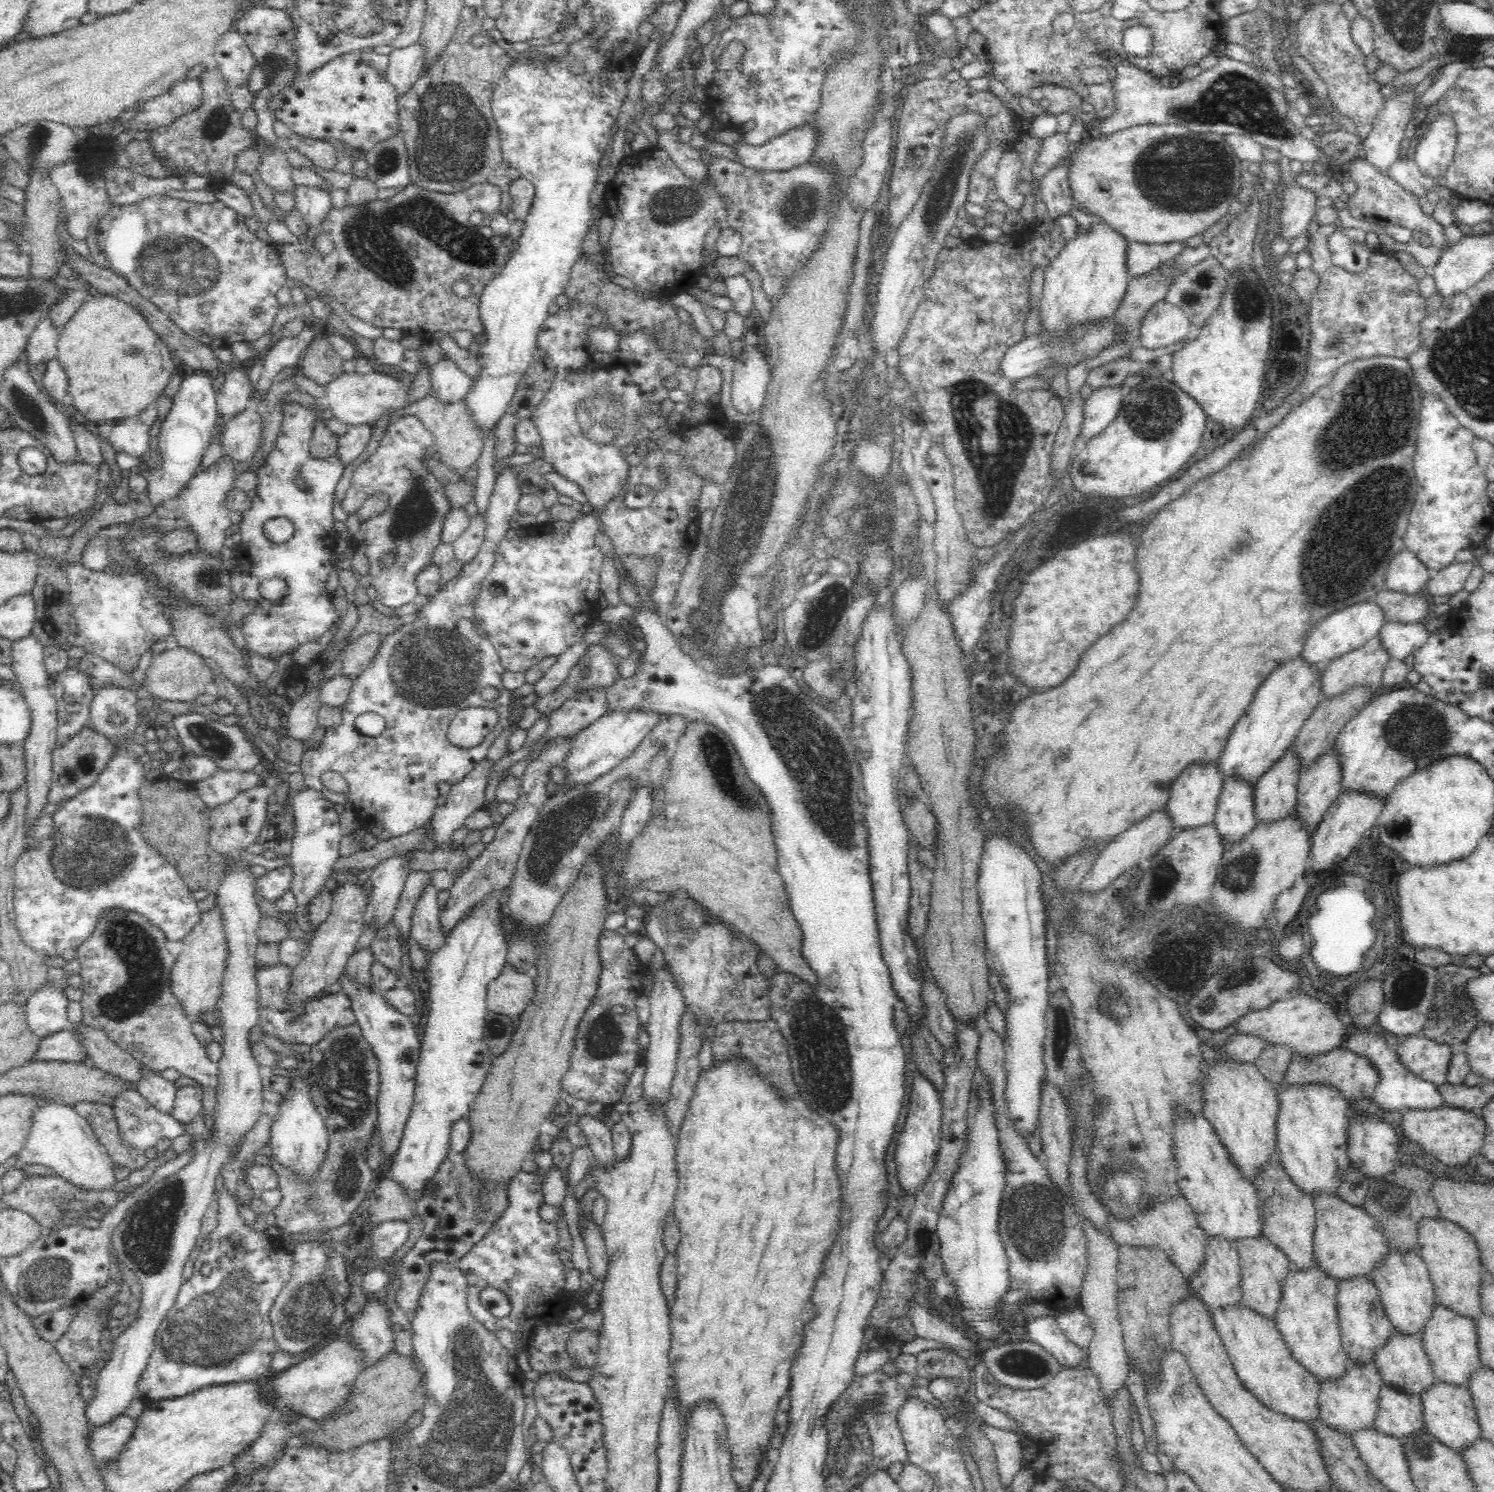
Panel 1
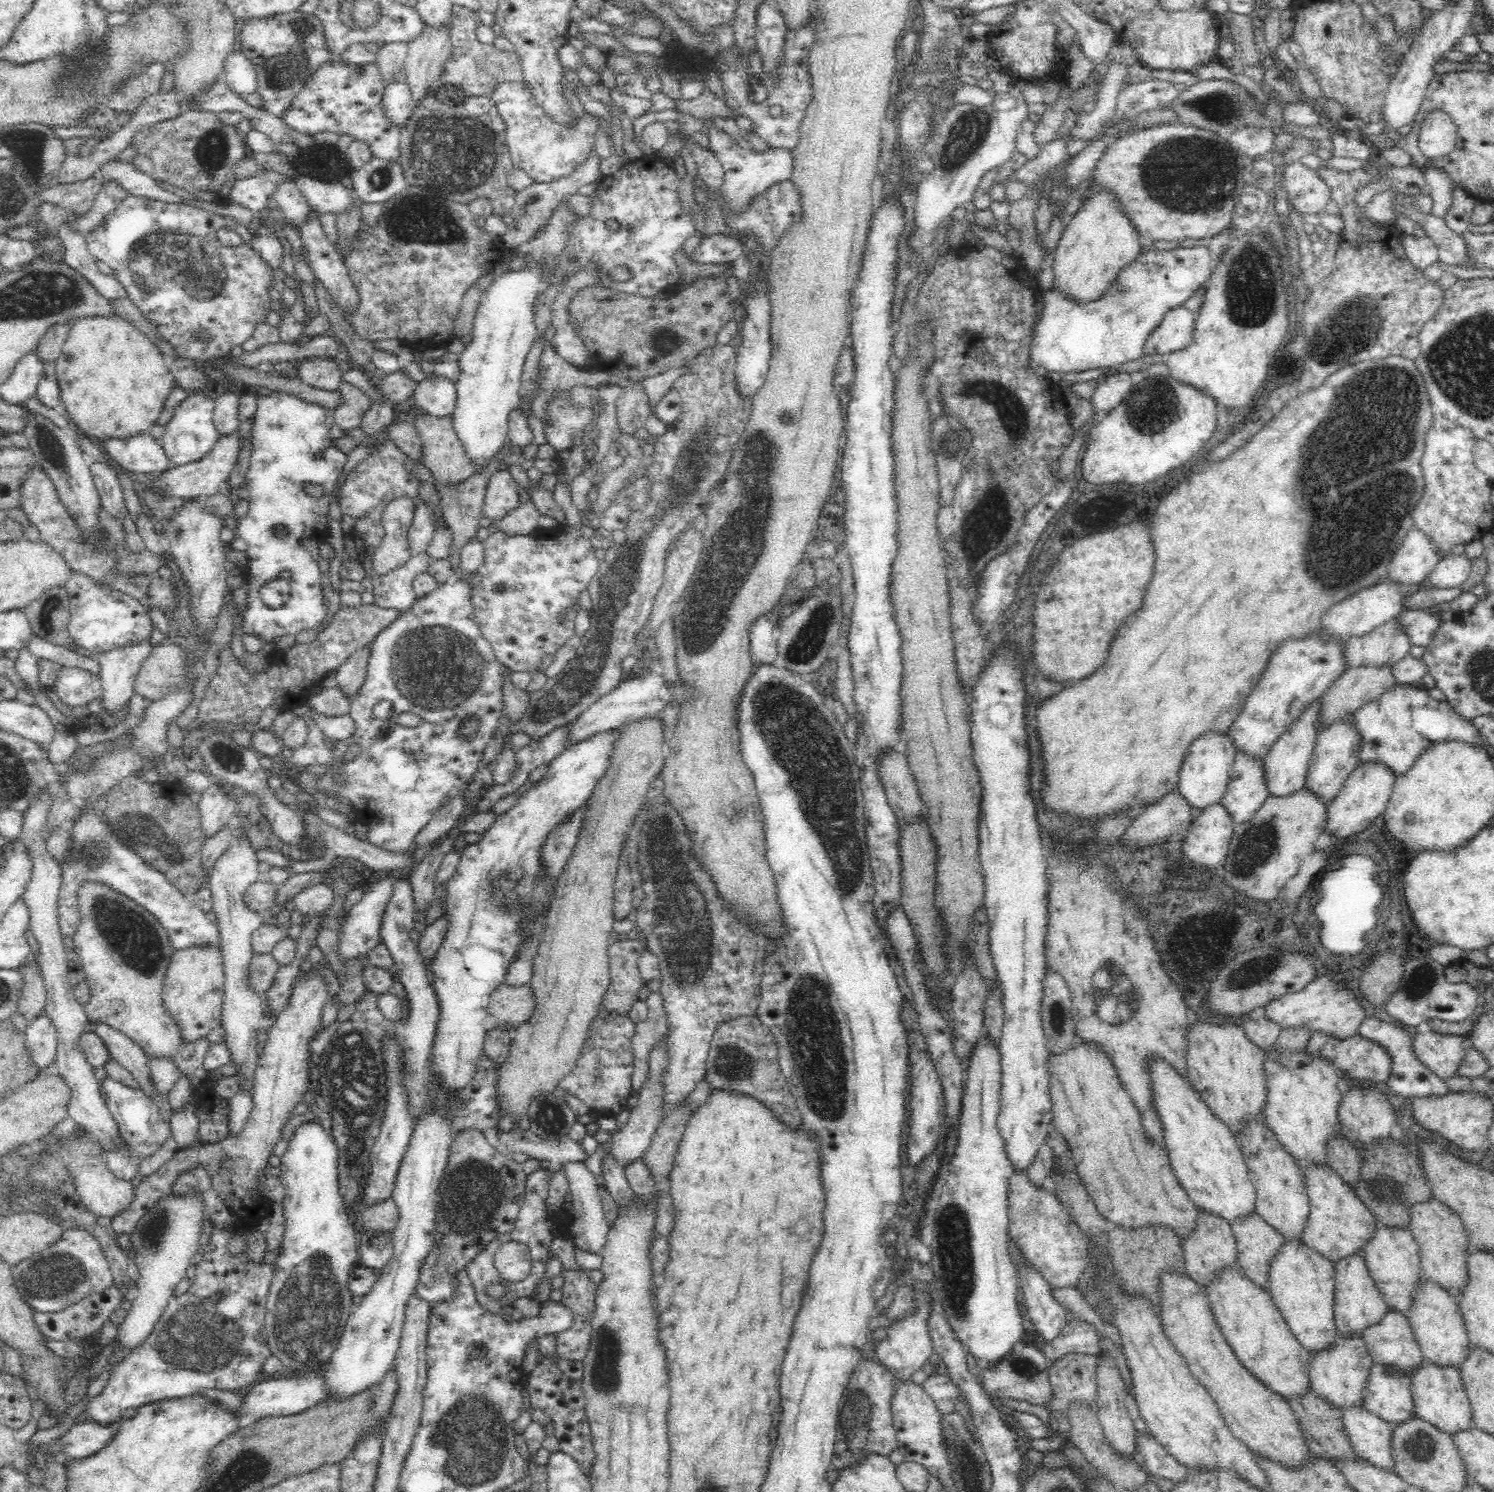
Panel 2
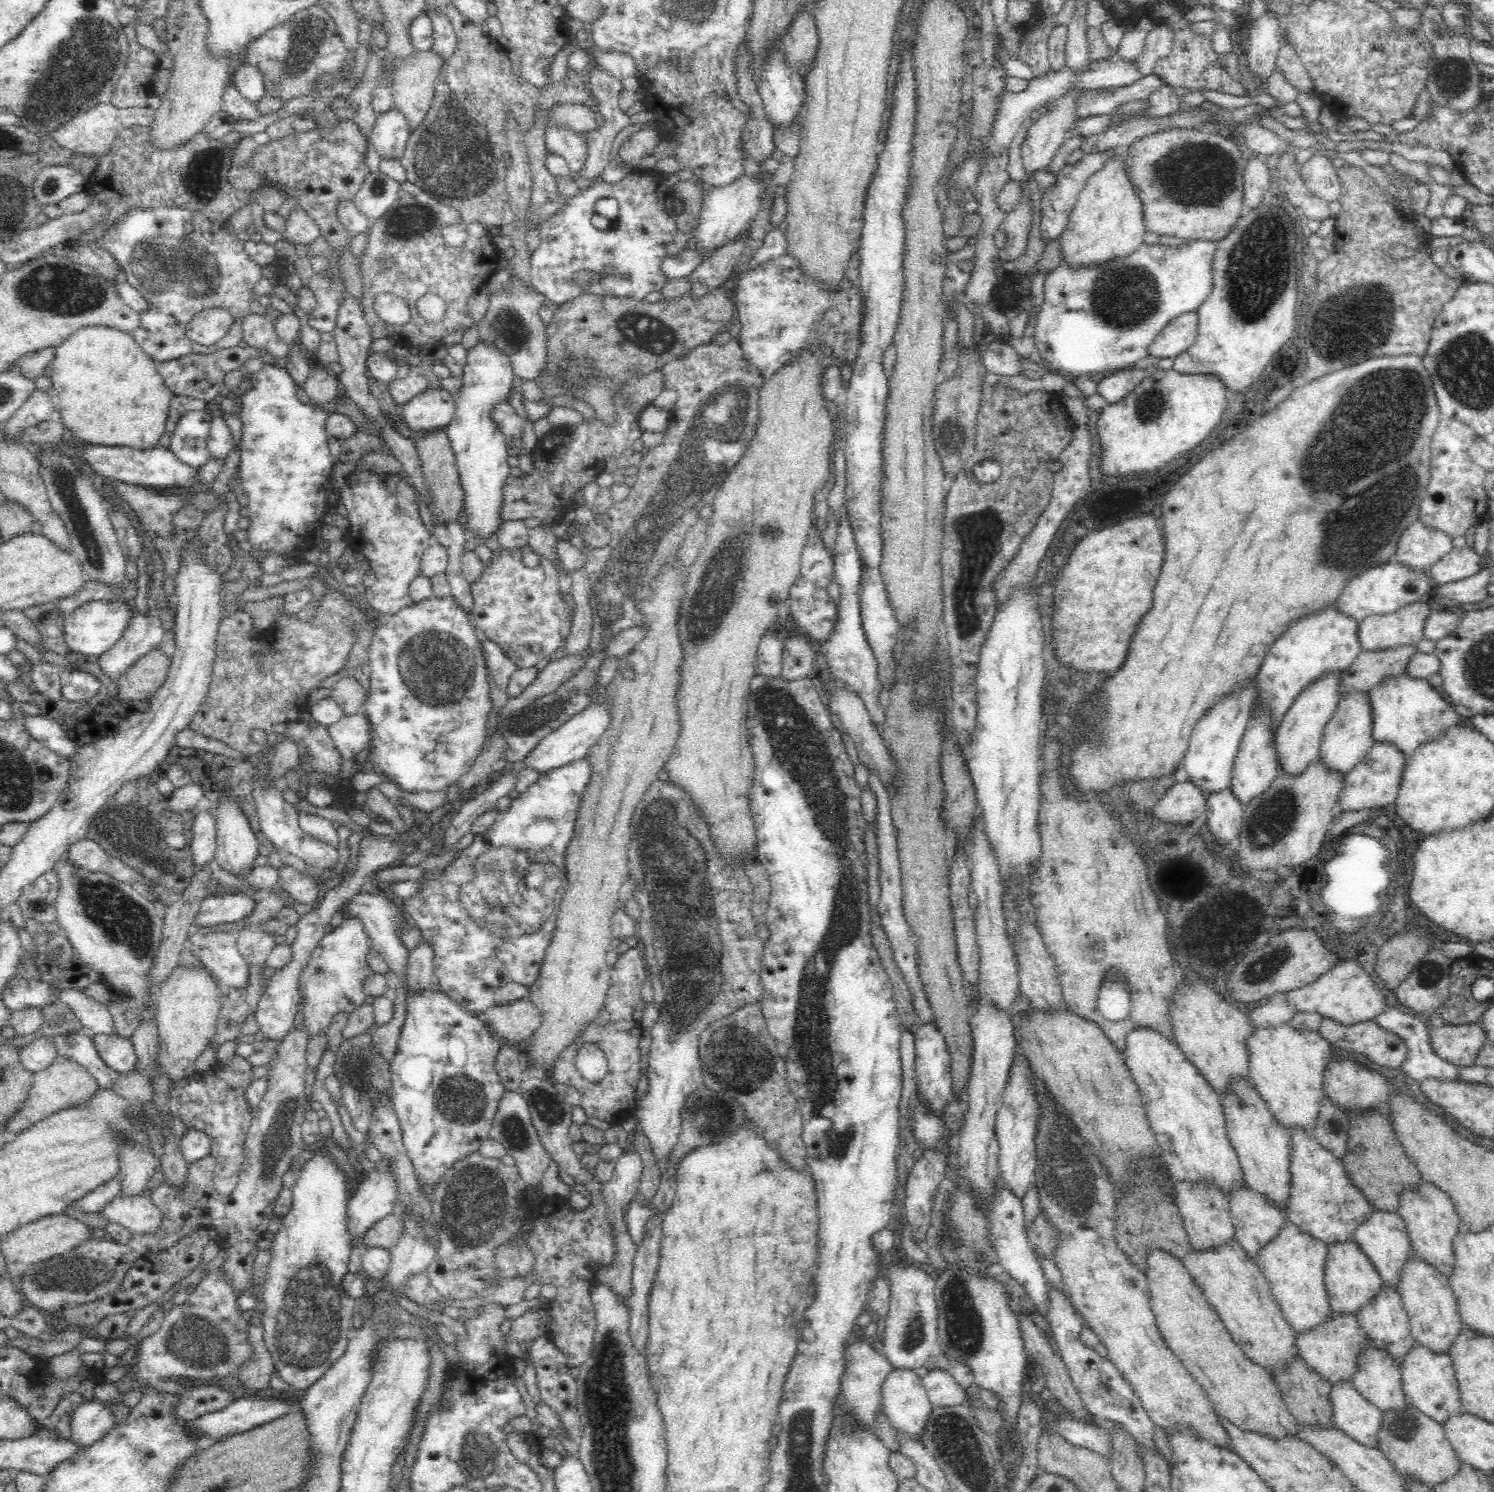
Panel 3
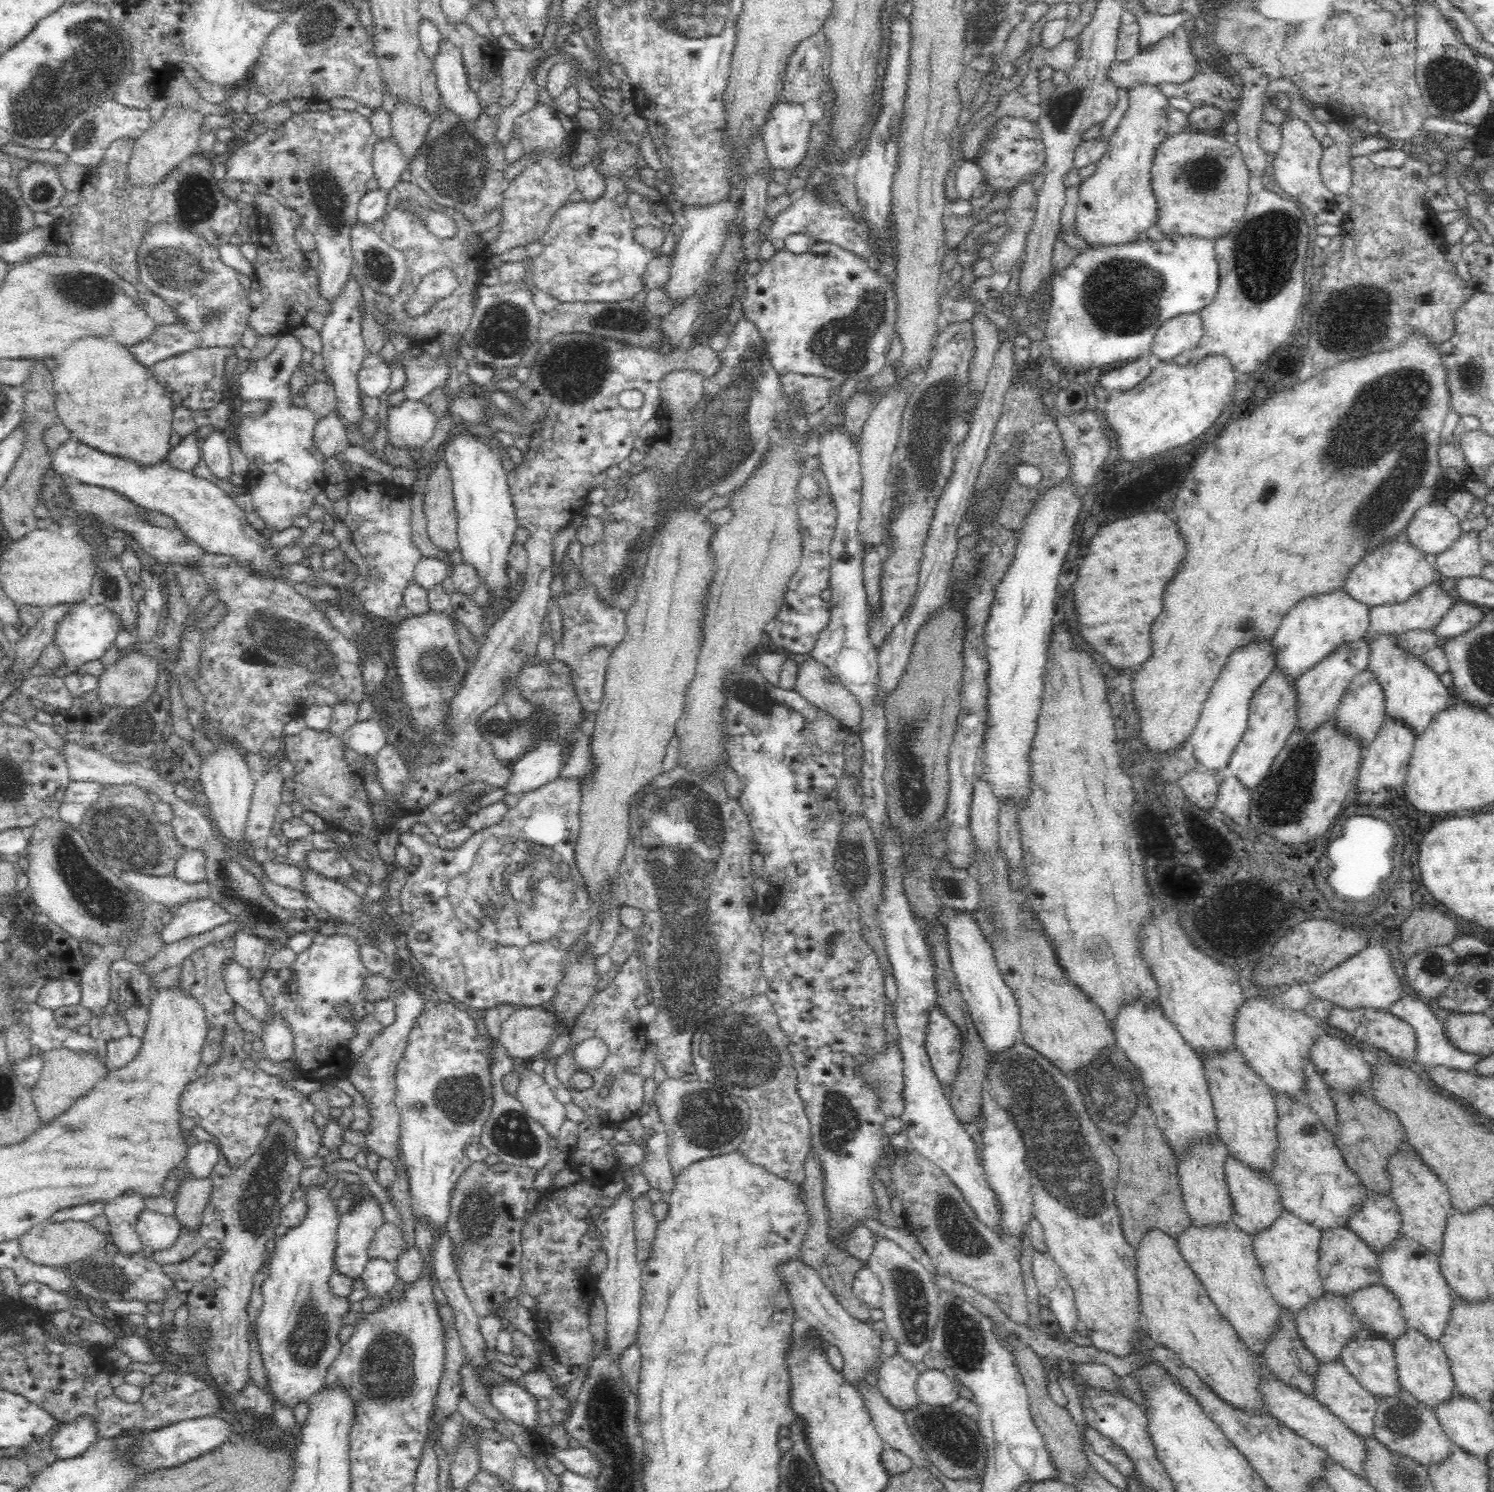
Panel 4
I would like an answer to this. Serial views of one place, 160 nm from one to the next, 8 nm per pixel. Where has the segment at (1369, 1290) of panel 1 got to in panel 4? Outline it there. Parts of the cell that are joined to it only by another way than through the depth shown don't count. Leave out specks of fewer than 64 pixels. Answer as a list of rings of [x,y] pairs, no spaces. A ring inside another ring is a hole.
[[[1336,1225],[1322,1229],[1318,1254],[1318,1272],[1321,1276],[1323,1289],[1326,1291],[1348,1296],[1354,1289],[1381,1282],[1377,1253],[1347,1225]]]

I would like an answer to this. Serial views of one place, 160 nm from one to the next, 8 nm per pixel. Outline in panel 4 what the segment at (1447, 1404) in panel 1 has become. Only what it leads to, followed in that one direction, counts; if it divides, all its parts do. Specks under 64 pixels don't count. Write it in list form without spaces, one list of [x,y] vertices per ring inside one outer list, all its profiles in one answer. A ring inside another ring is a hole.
[[[1407,1326],[1403,1333],[1391,1343],[1401,1389],[1412,1393],[1418,1401],[1431,1409],[1436,1408],[1442,1400],[1448,1400],[1455,1393],[1455,1382],[1450,1363],[1438,1339]]]

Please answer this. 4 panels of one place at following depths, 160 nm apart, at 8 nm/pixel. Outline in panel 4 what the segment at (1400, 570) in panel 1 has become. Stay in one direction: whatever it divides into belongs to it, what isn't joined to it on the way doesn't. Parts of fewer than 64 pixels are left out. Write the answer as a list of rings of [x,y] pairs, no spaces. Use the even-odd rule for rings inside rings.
[[[1431,502],[1418,508],[1407,524],[1405,534],[1410,543],[1422,547],[1426,553],[1437,555],[1462,534],[1462,520],[1445,504]]]

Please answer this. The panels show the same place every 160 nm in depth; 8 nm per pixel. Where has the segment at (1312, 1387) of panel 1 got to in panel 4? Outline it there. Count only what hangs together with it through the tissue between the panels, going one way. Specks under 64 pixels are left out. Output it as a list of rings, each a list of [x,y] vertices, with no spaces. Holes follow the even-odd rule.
[[[1233,1219],[1225,1223],[1190,1223],[1176,1236],[1177,1247],[1206,1287],[1210,1299],[1222,1316],[1236,1329],[1247,1349],[1263,1352],[1263,1344],[1271,1335],[1278,1316],[1279,1304],[1264,1282],[1264,1273],[1253,1253],[1251,1234]]]

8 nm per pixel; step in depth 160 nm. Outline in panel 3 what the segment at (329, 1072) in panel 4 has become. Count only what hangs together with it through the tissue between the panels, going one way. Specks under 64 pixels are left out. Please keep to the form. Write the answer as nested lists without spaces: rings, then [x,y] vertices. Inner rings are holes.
[[[345,919],[343,924],[334,928],[332,932],[324,933],[320,938],[318,946],[310,952],[310,960],[302,966],[300,974],[296,978],[298,985],[298,995],[302,998],[302,1025],[308,1038],[316,1036],[326,1036],[328,1026],[334,1022],[336,1014],[352,1014],[356,1008],[360,1008],[365,1003],[364,993],[366,978],[373,974],[367,962],[368,952],[371,949],[370,938],[364,933],[364,927],[360,921]]]

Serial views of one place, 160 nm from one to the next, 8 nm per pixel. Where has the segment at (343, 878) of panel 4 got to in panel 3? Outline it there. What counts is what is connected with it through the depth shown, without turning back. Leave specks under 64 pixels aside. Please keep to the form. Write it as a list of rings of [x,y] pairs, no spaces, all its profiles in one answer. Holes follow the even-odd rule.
[[[258,778],[254,788],[256,788],[254,790],[254,801],[256,801],[258,815],[260,815],[262,832],[271,840],[275,849],[279,850],[282,854],[293,854],[300,857],[306,862],[309,869],[319,872],[333,870],[338,864],[338,858],[340,858],[338,856],[338,848],[306,834],[299,827],[298,812],[294,809],[293,805],[282,798],[280,791],[274,786],[270,786],[268,790],[265,790],[261,786],[261,778]]]

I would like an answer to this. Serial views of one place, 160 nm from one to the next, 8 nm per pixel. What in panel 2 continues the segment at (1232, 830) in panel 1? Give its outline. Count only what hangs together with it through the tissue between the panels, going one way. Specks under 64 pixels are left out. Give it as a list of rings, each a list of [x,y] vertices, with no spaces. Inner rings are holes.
[[[1237,749],[1230,782],[1220,801],[1230,811],[1234,823],[1248,820],[1269,795],[1264,759],[1246,749]]]

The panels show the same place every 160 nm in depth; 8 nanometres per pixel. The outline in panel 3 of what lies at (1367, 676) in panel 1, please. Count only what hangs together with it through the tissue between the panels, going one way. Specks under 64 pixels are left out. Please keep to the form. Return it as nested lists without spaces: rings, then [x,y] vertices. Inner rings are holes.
[[[1427,598],[1411,602],[1391,613],[1366,616],[1358,630],[1362,651],[1418,643],[1423,639],[1424,624],[1434,610]]]

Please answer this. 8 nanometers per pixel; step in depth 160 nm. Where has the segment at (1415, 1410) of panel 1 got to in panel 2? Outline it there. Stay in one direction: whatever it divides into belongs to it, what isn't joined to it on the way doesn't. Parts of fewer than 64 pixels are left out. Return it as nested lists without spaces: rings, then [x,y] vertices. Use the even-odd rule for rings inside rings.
[[[1373,1362],[1362,1399],[1363,1407],[1392,1426],[1415,1416],[1410,1379],[1402,1369]]]

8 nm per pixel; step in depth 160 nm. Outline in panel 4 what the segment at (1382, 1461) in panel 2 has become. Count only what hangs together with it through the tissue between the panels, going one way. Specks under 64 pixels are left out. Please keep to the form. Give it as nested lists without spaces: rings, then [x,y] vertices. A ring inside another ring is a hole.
[[[1340,1358],[1318,1361],[1311,1382],[1314,1386],[1313,1396],[1338,1416],[1348,1428],[1360,1437],[1373,1435],[1377,1398],[1360,1385]]]

